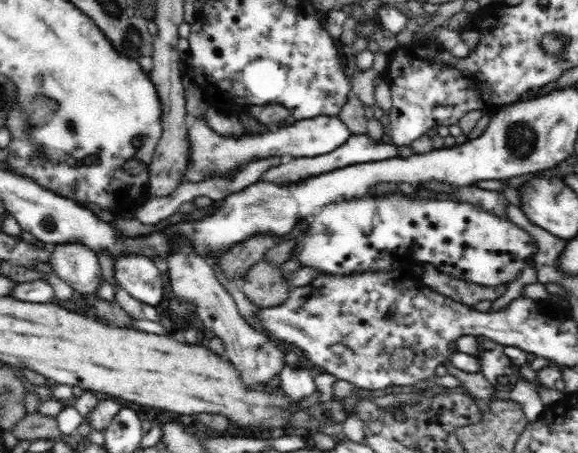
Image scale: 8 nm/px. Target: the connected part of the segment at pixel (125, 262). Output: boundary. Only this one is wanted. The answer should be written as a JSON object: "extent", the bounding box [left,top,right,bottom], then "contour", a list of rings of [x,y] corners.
{"extent":[115,255,164,307],"contour":[[[126,255],[115,259],[115,281],[135,300],[157,307],[164,297],[162,273],[147,256]]]}

